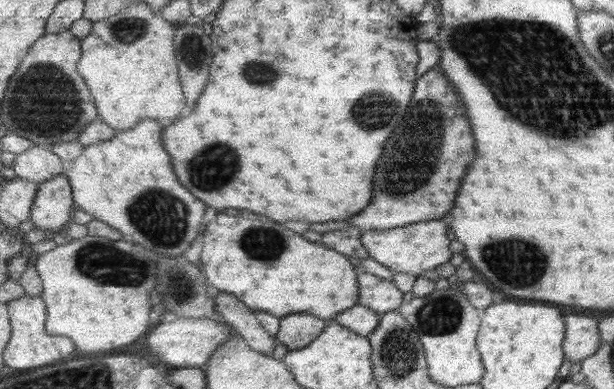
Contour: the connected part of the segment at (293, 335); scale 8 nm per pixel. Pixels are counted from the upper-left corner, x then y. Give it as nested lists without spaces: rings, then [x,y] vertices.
[[[289,314],[281,317],[276,337],[288,350],[298,350],[315,341],[326,328],[327,321],[314,314]]]

